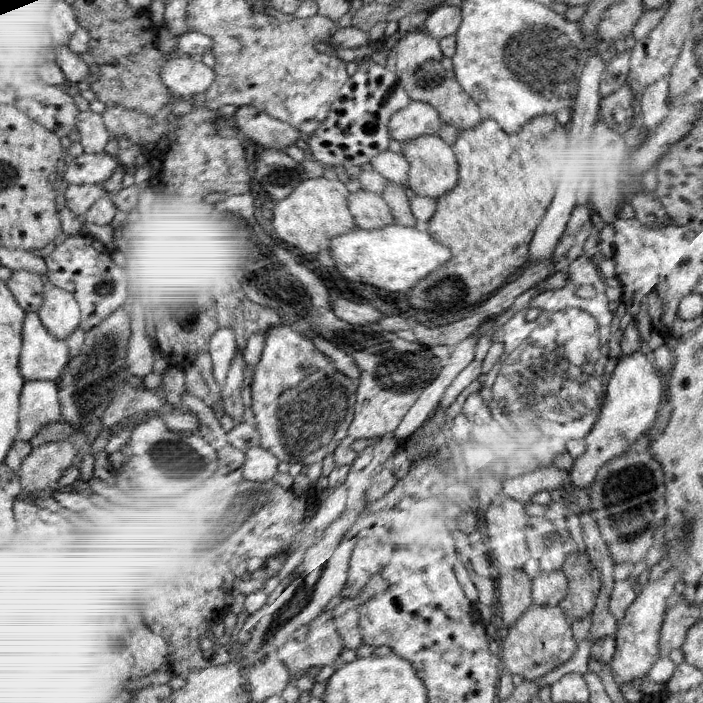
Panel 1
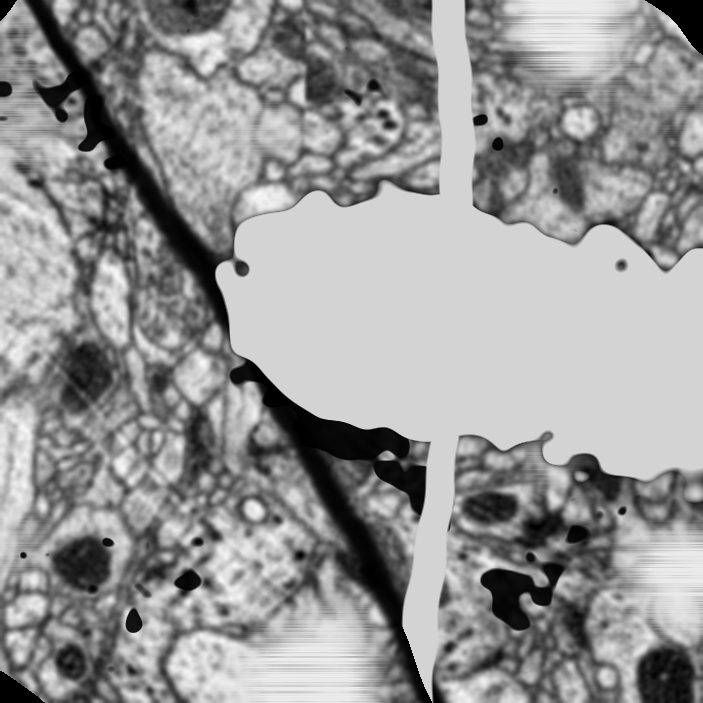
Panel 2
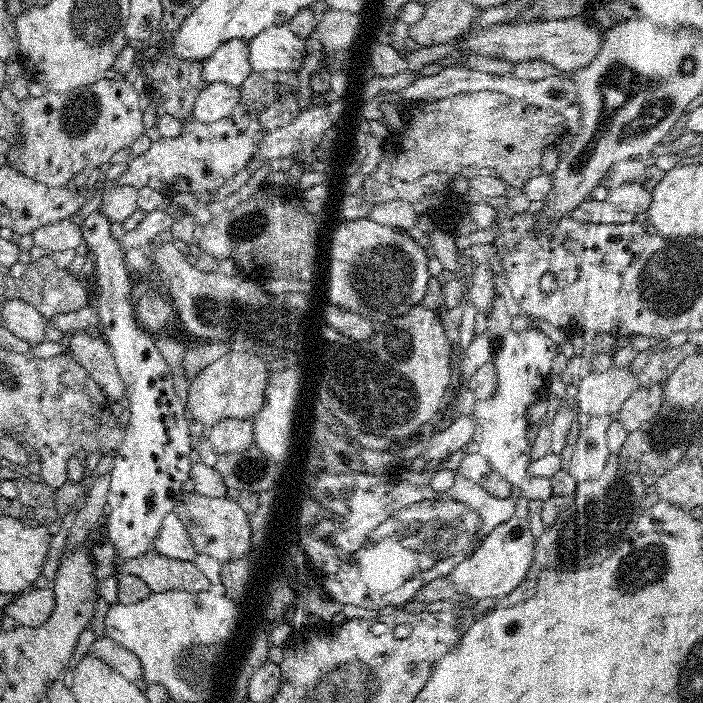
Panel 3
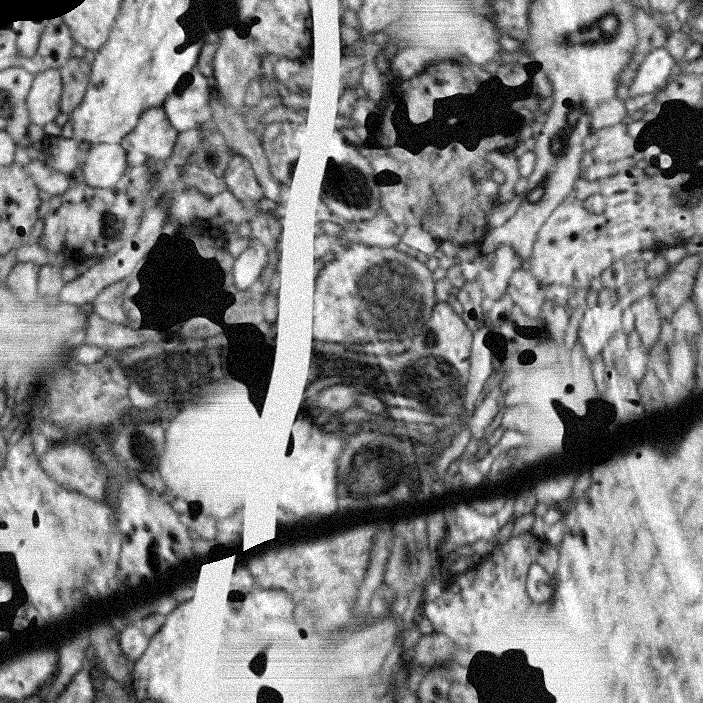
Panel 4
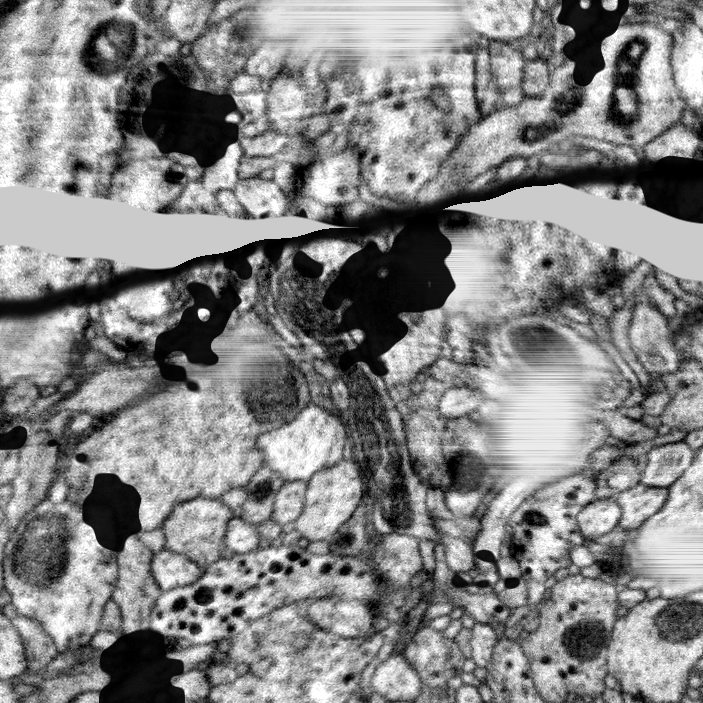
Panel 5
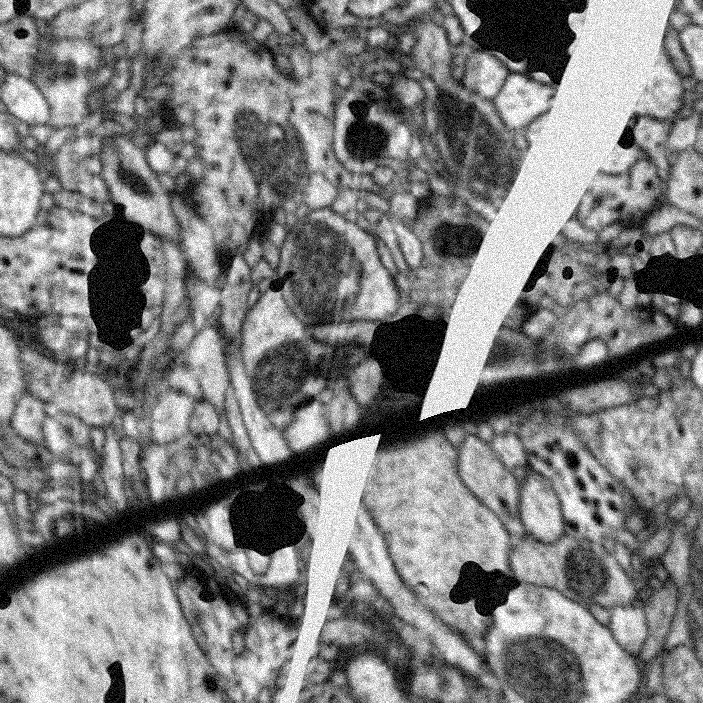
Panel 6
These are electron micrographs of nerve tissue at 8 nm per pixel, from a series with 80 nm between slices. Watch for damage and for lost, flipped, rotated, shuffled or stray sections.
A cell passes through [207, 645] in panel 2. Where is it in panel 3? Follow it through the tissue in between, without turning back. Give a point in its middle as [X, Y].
[691, 200]

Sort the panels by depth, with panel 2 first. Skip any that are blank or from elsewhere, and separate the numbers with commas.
2, 6, 1, 4, 5, 3

